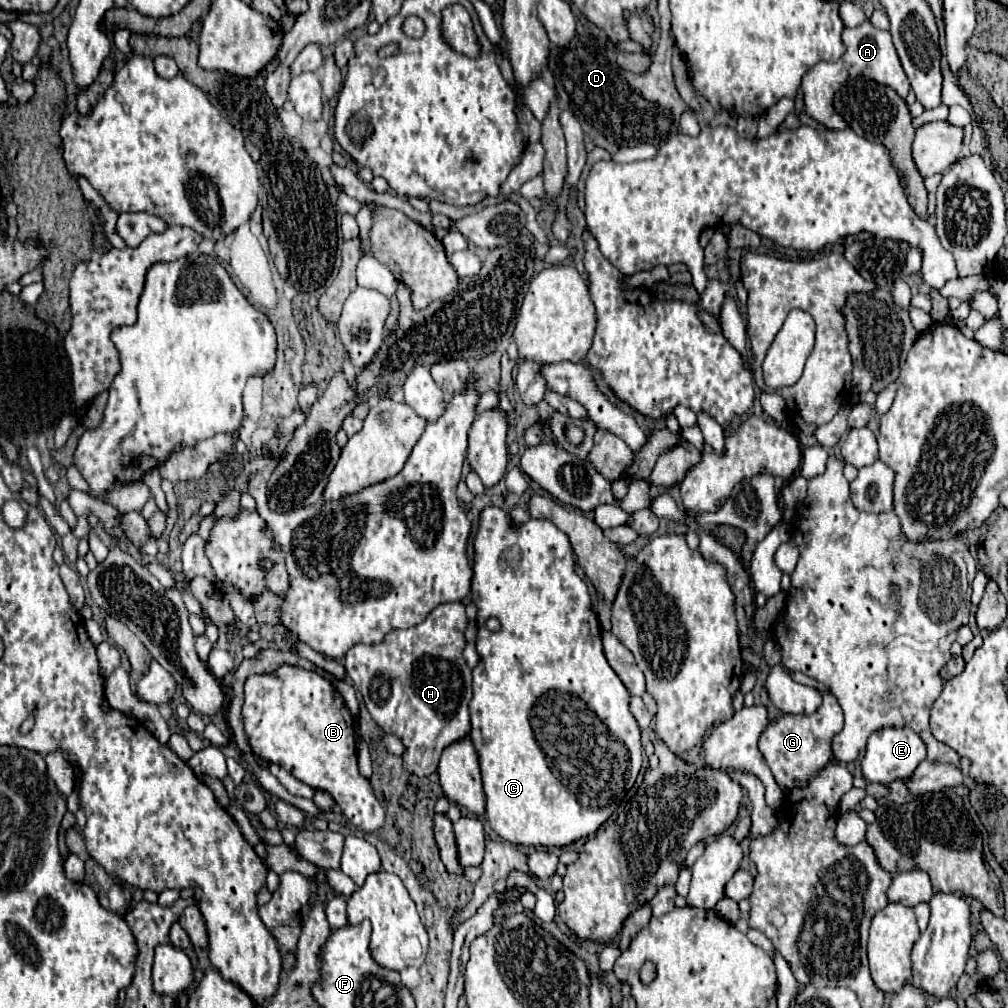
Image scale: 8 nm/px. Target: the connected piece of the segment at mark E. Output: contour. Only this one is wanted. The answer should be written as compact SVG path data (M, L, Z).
M886 726L876 730L866 744L864 756L860 760L860 770L864 774L864 778L868 782L874 784L890 784L892 780L898 778L908 778L914 774L916 766L926 760L926 744L922 742L922 738L908 726L902 728L894 728L894 726Z

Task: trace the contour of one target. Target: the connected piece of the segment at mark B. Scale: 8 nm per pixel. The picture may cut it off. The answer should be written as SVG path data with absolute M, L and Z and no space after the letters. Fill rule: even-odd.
M284 664L272 674L250 676L244 694L244 728L254 754L280 764L300 782L330 792L356 828L376 832L384 824L384 808L374 798L370 782L358 774L354 717L330 680Z

